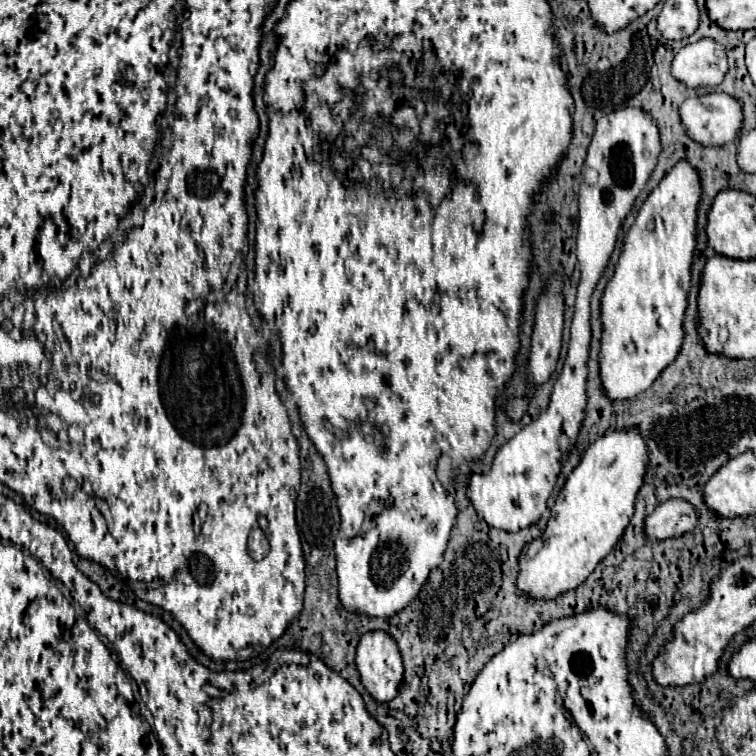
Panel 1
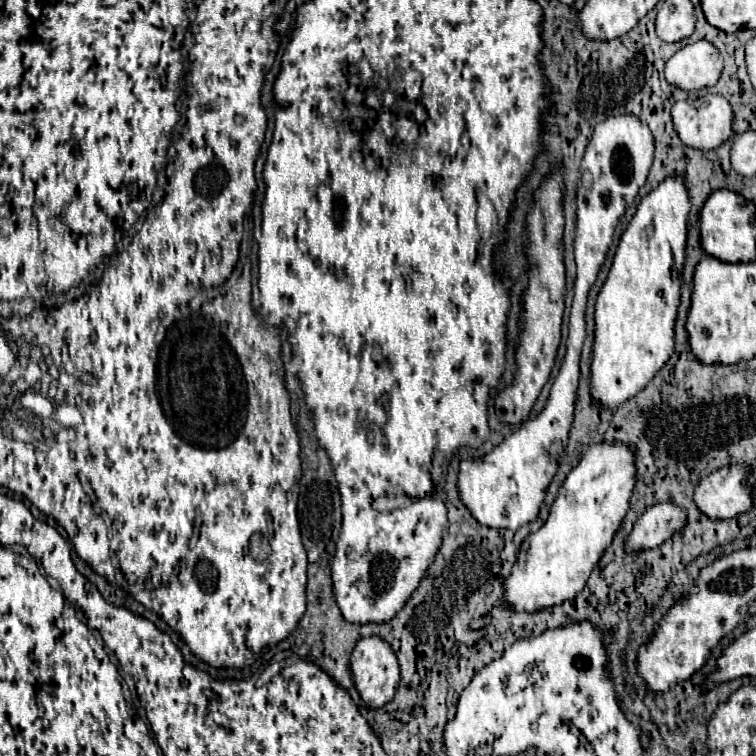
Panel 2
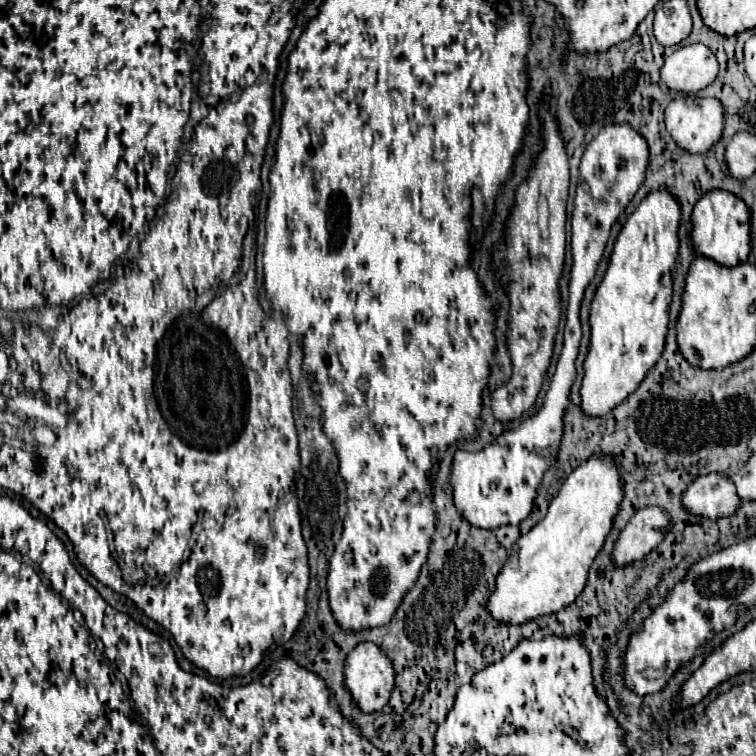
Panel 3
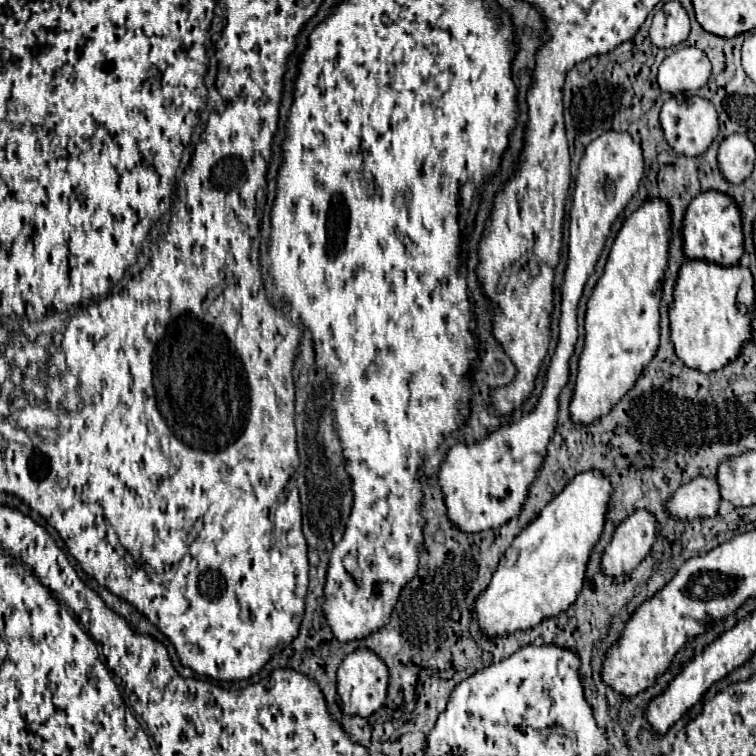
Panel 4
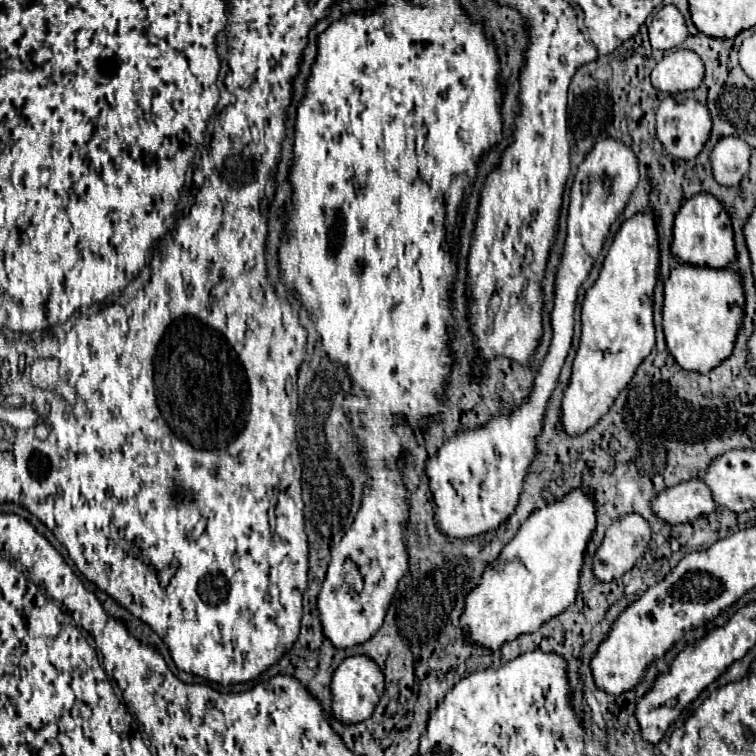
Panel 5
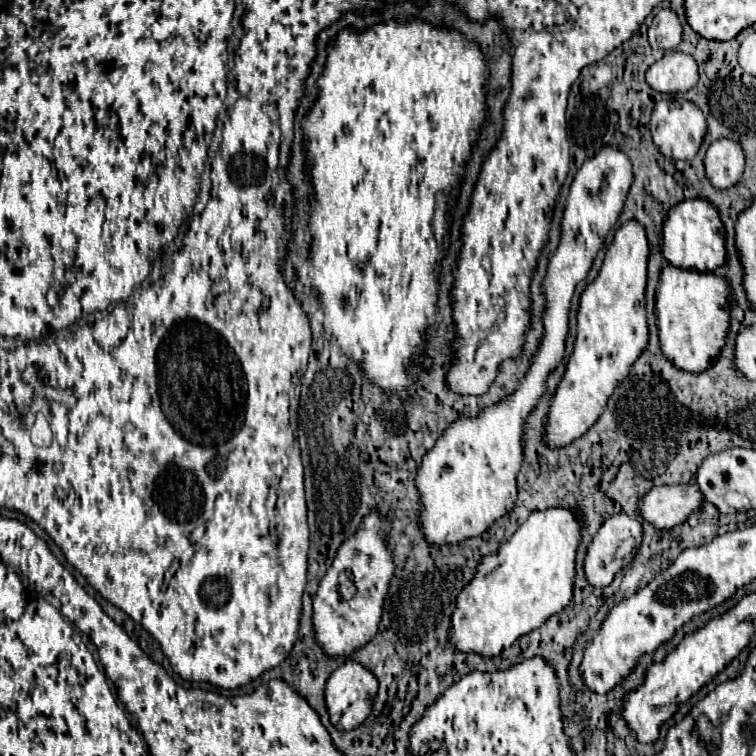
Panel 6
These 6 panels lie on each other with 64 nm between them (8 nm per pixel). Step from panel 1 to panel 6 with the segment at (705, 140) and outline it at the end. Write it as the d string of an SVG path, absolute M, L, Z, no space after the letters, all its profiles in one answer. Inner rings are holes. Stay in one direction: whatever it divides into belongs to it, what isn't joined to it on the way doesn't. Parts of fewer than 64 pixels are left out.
M660 100L652 112L652 118L650 118L652 140L666 158L674 158L674 160L694 158L702 144L704 132L706 132L706 120L704 120L700 108L696 108L692 102L686 102L686 100L684 102Z

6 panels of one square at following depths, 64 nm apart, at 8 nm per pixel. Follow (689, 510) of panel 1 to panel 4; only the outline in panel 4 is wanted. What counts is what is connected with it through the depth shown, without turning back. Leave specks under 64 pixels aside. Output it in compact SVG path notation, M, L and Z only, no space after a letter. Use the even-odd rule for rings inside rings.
M636 510L618 524L610 544L602 554L602 572L606 576L630 574L650 552L656 540L656 520L646 510Z

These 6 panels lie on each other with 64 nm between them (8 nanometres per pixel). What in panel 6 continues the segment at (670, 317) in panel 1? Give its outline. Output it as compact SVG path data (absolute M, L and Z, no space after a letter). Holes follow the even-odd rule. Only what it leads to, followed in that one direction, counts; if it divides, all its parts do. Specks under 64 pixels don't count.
M632 220L620 226L606 250L604 264L592 284L580 296L578 334L574 352L566 362L564 376L550 402L544 422L544 444L548 448L564 448L580 438L604 412L616 384L628 374L632 362L640 356L648 342L644 288L648 266L648 240L644 228Z

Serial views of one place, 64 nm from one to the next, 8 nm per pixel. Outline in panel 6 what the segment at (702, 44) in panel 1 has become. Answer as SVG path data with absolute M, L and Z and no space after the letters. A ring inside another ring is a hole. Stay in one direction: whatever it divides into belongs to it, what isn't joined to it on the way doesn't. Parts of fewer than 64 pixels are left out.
M666 50L664 56L646 70L646 82L652 90L662 94L686 92L698 82L698 66L692 56Z

